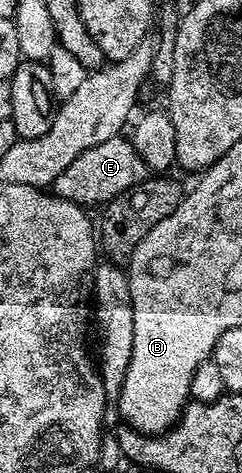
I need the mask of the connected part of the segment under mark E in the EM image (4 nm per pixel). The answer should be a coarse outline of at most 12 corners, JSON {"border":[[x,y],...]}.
{"border":[[128,138],[95,145],[51,185],[86,209],[146,178]]}

